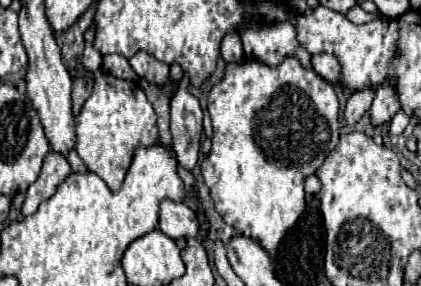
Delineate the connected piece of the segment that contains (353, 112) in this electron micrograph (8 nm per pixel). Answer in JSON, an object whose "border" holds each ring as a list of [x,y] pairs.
{"border":[[[362,90],[362,92],[354,92],[350,98],[348,98],[348,104],[344,108],[344,122],[348,126],[354,126],[368,110],[370,110],[370,104],[374,100],[374,92],[372,90]]]}

